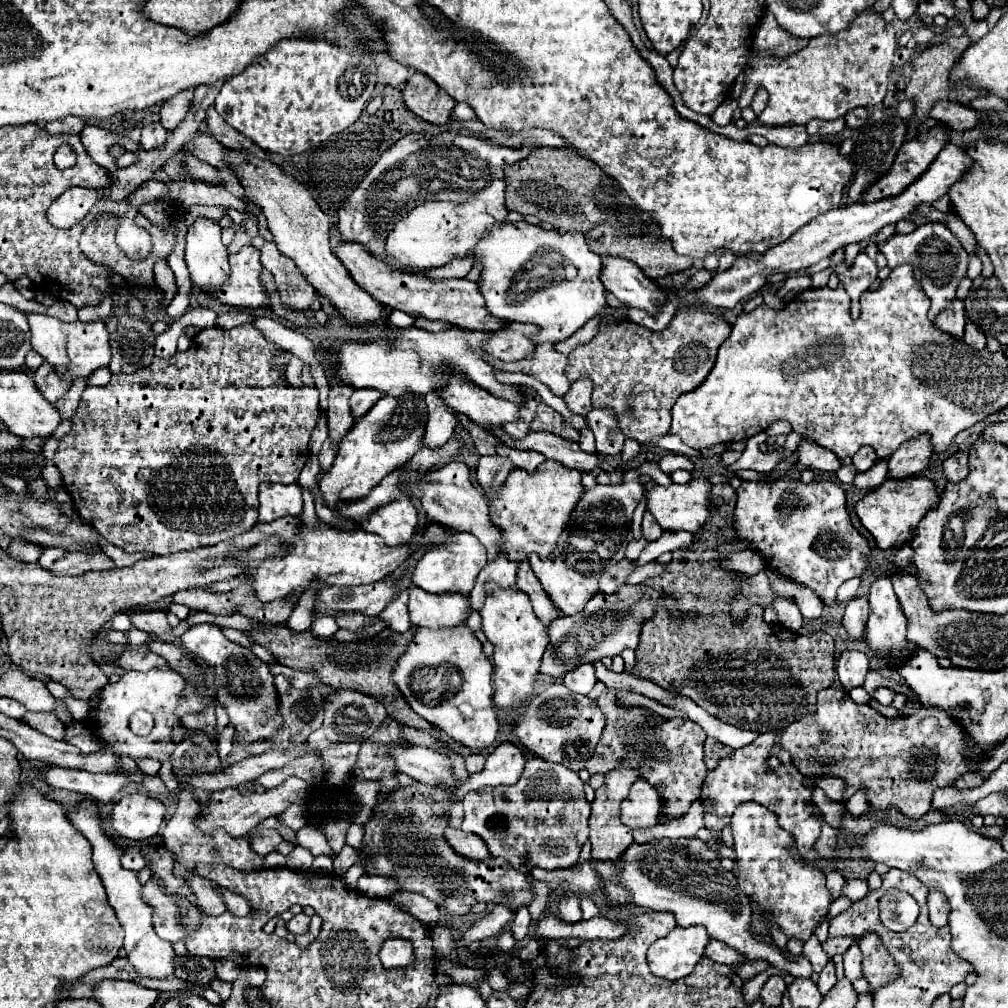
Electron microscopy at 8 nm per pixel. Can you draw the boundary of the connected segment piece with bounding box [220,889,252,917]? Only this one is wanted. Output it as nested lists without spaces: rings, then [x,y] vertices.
[[[220,889],[220,891],[222,891],[222,895],[224,895],[224,899],[226,899],[226,907],[228,907],[230,913],[234,913],[234,915],[238,915],[238,917],[244,917],[244,915],[252,913],[248,901],[246,901],[242,895],[234,895],[234,893],[228,891],[228,889]]]

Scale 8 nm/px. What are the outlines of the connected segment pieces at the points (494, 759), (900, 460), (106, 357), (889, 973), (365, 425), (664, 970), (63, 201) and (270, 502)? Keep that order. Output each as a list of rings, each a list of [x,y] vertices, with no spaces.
[[[502,743],[500,747],[496,747],[492,755],[488,755],[484,771],[478,775],[476,773],[470,775],[470,779],[454,791],[453,802],[461,801],[472,789],[514,785],[520,779],[524,765],[526,765],[524,753],[512,743]]]
[[[916,435],[890,457],[888,477],[914,477],[922,473],[932,459],[932,445],[926,435]]]
[[[30,313],[30,343],[32,349],[44,357],[44,361],[64,379],[76,381],[76,379],[88,379],[96,369],[106,367],[110,363],[110,345],[108,345],[108,331],[104,327],[104,321],[96,323],[64,323],[48,315]]]
[[[868,933],[858,941],[858,947],[862,949],[864,961],[862,961],[862,975],[870,985],[870,991],[880,989],[884,983],[894,981],[900,975],[900,969],[896,961],[892,961],[892,955],[884,949],[878,935]]]
[[[404,393],[400,397],[384,395],[366,417],[362,417],[340,441],[338,455],[332,467],[318,473],[318,489],[322,493],[322,503],[336,509],[336,501],[354,501],[354,497],[366,497],[372,485],[378,485],[392,469],[406,465],[418,449],[426,427],[426,403],[414,393]]]
[[[700,925],[686,929],[676,927],[648,947],[648,965],[656,977],[664,977],[668,981],[682,979],[692,973],[694,965],[704,955],[708,941],[710,937]]]
[[[70,187],[48,207],[48,211],[46,211],[48,223],[58,229],[70,229],[70,227],[78,225],[90,211],[90,207],[96,205],[96,201],[102,193],[104,191]]]
[[[262,483],[258,491],[258,521],[272,523],[302,511],[302,491],[298,485]]]

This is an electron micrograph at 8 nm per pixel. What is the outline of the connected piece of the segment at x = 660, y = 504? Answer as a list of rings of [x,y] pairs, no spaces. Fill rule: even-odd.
[[[696,477],[696,479],[688,481],[686,485],[676,485],[676,483],[670,483],[668,487],[656,485],[654,489],[644,493],[644,501],[646,501],[646,509],[654,515],[654,519],[660,523],[660,527],[664,531],[696,533],[702,529],[702,525],[710,517],[710,509],[712,509],[710,507],[710,489],[712,489],[712,485],[708,483],[708,479]]]

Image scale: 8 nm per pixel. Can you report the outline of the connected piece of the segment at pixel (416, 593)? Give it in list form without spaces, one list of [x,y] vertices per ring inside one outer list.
[[[410,587],[408,615],[414,627],[454,627],[468,619],[468,597],[458,593],[432,595],[420,587]]]

